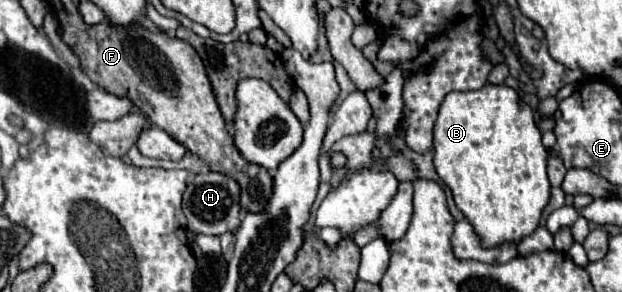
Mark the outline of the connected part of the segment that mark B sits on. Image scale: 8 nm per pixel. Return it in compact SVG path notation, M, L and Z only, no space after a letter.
M486 84L480 90L450 92L442 100L434 124L434 166L484 246L496 246L504 240L520 242L520 238L536 230L540 214L550 198L546 158L548 150L542 144L542 132L534 122L532 108L514 88Z

